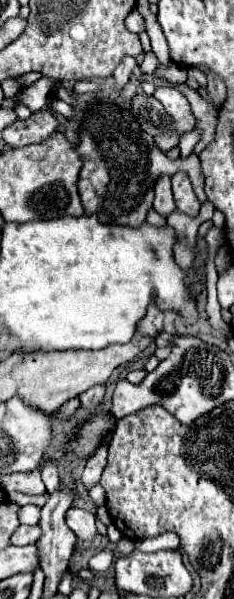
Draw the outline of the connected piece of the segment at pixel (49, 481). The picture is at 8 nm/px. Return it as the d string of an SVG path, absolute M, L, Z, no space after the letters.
M47 462L47 466L41 470L41 476L43 476L43 482L45 482L49 494L51 492L57 492L61 488L61 480L57 476L57 468L51 462Z

